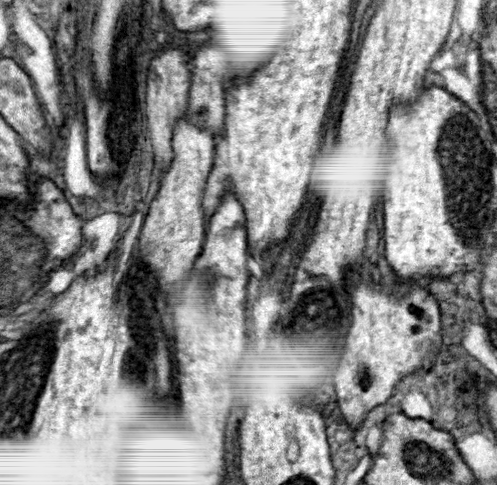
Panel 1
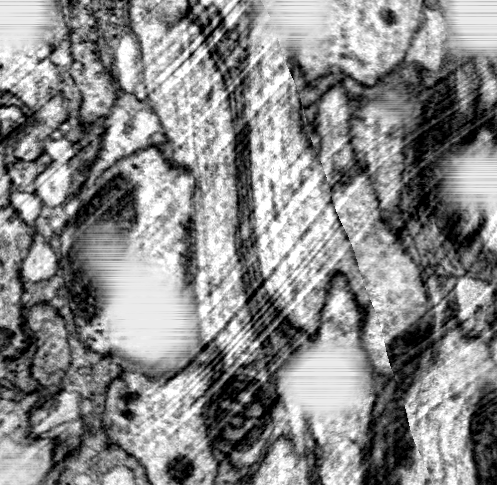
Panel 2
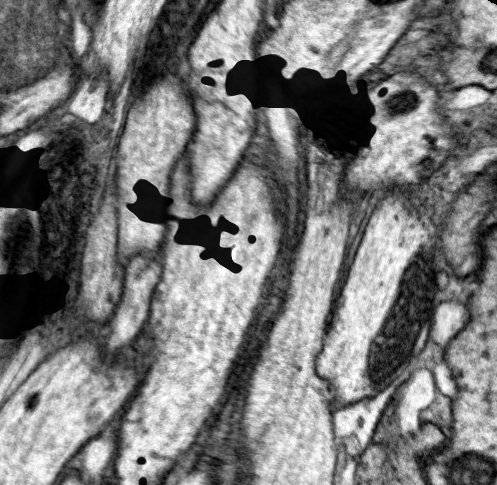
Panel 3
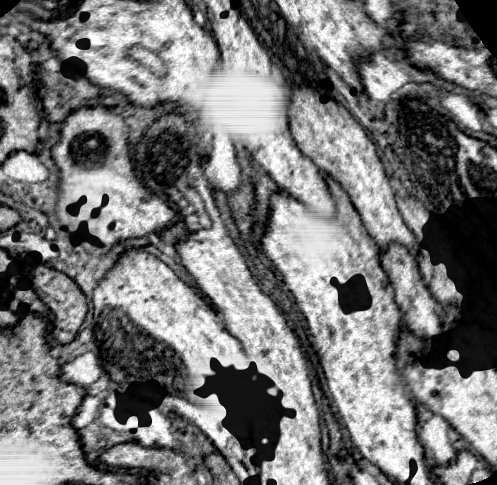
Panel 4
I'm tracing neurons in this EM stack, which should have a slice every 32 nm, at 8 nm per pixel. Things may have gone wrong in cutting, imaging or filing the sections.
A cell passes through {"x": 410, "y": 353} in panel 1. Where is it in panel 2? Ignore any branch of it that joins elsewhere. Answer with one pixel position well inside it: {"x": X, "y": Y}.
{"x": 158, "y": 422}

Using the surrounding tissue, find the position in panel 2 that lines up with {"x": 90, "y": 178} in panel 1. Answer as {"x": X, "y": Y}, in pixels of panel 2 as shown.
{"x": 481, "y": 232}

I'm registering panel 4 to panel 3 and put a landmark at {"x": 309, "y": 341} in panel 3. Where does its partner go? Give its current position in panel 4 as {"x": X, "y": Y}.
{"x": 240, "y": 324}

